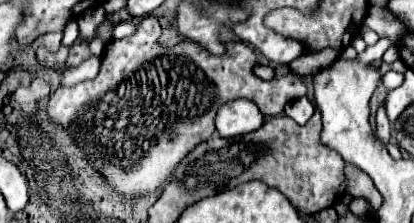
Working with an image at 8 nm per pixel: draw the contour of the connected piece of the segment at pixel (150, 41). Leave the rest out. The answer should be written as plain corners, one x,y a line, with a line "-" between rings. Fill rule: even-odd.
142,18
132,36
112,40
108,44
108,48
104,50
102,68
94,80
84,80
76,86
60,86
50,96
48,104
50,116
72,132
76,142
94,156
94,162
100,168
104,168
102,174
110,182
110,186
124,196
148,194
162,186
172,170
178,166
178,162
196,144
208,140
214,134
214,118
222,104
236,98
246,98
252,100
264,116
278,116
284,112
284,106
290,100
306,96
304,82
294,74
272,78
268,82
254,76
252,50
242,42
228,42
224,56
212,56
192,42
180,42
174,48
160,48
158,38
161,33
158,18
-
84,112
92,112
92,122
76,122
84,116

